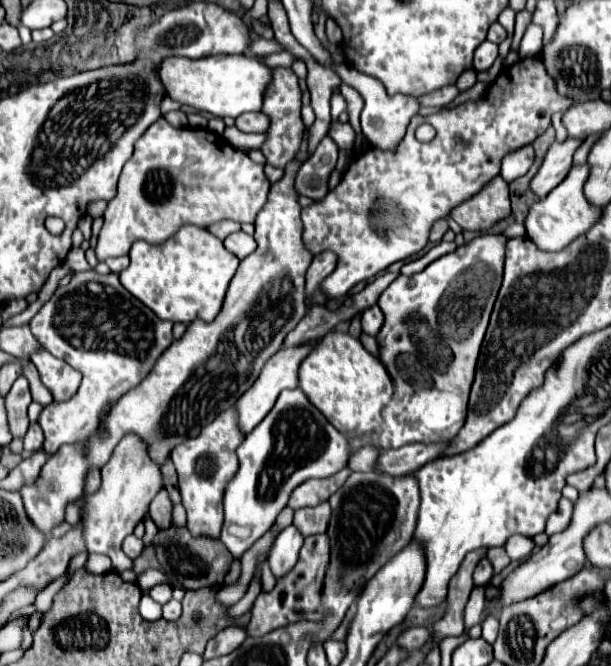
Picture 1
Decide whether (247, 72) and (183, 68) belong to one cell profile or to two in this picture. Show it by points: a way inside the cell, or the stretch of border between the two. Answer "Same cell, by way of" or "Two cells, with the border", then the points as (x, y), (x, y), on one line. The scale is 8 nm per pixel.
Same cell, by way of (215, 70)

